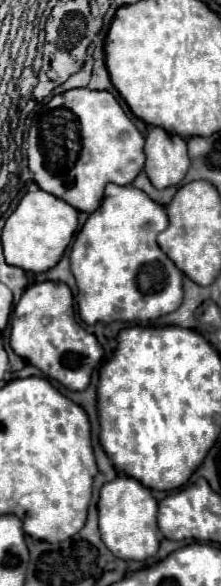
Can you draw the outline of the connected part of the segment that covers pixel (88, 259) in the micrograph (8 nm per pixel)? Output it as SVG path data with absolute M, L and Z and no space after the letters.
M108 184L104 200L96 212L92 212L78 232L70 250L70 270L78 284L78 314L86 324L96 322L148 322L164 314L174 312L182 302L182 278L184 274L176 264L160 250L156 236L168 226L164 206L150 200L142 190L134 186Z

